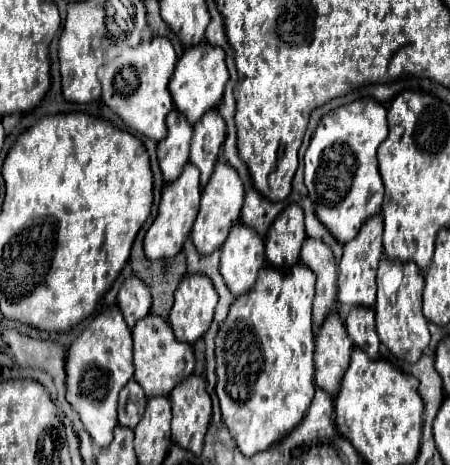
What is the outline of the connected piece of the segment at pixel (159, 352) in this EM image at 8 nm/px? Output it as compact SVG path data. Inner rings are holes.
M147 315L137 321L133 327L133 361L135 361L135 375L133 379L141 385L147 397L169 397L169 393L187 379L195 369L195 357L189 343L181 343L175 339L171 325L157 315Z

